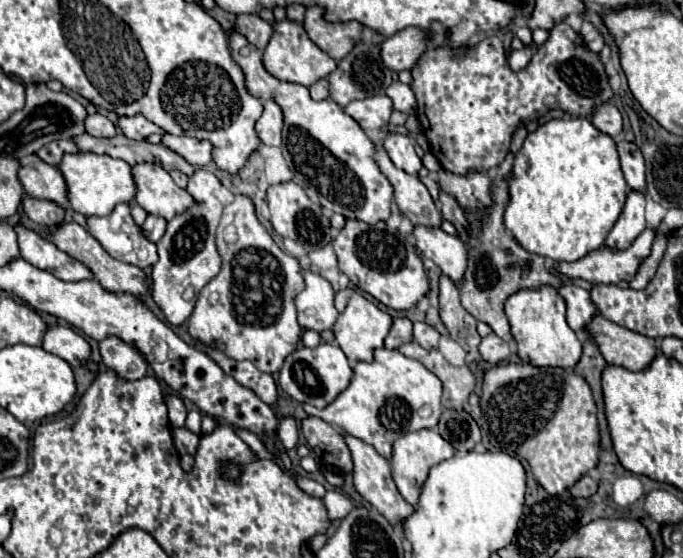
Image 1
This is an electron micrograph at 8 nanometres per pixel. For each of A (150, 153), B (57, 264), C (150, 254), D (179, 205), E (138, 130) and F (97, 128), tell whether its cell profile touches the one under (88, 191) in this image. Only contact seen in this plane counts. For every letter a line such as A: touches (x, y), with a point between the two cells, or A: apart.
A: touches (107, 155)
B: apart
C: touches (111, 211)
D: touches (134, 183)
E: apart
F: apart

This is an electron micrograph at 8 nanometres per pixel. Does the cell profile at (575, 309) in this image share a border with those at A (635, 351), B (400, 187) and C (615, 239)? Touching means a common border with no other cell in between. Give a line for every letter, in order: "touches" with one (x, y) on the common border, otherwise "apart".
A: touches (587, 323)
B: apart
C: apart

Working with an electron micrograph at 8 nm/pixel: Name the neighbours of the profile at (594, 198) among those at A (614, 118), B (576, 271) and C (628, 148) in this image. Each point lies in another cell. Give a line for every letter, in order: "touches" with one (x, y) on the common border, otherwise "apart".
A: touches (599, 129)
B: touches (581, 257)
C: touches (621, 167)

